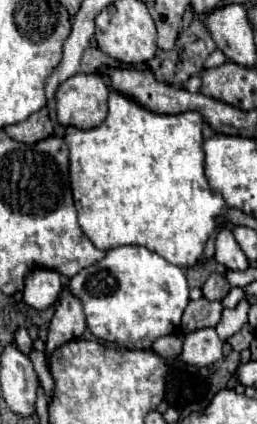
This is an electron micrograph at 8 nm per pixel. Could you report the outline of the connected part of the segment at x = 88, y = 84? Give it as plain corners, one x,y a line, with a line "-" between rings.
76,73
74,77
66,79
58,91
56,91
56,111
58,111
58,121
68,127
74,125
78,129
92,129
98,127
108,113
108,87
102,81
102,75
92,73

